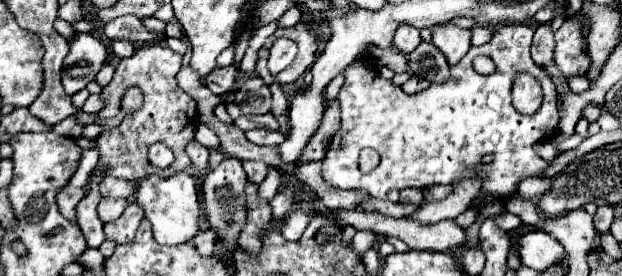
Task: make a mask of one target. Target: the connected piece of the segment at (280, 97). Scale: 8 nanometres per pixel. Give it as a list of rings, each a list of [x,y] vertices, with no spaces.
[[[271,84],[271,92],[273,92],[273,114],[275,114],[275,118],[279,120],[279,124],[281,124],[281,128],[279,128],[279,132],[283,132],[283,134],[287,134],[287,130],[289,130],[289,118],[287,118],[287,100],[285,100],[285,92],[283,92],[283,88],[281,88],[281,84]]]

